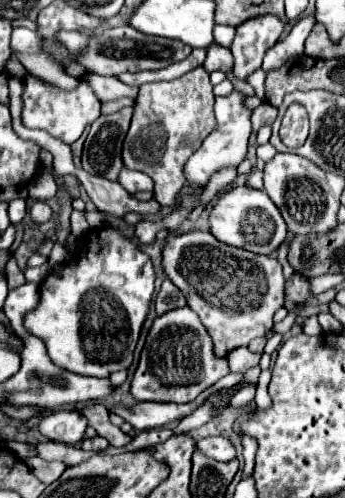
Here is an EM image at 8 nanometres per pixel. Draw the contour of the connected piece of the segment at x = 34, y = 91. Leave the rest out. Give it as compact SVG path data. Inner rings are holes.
M27 75L23 79L23 109L21 123L29 129L45 129L49 135L61 139L63 143L75 143L87 125L91 125L101 113L101 101L95 97L93 89L79 79L79 85L71 91L63 91L53 83L47 83L35 75Z

